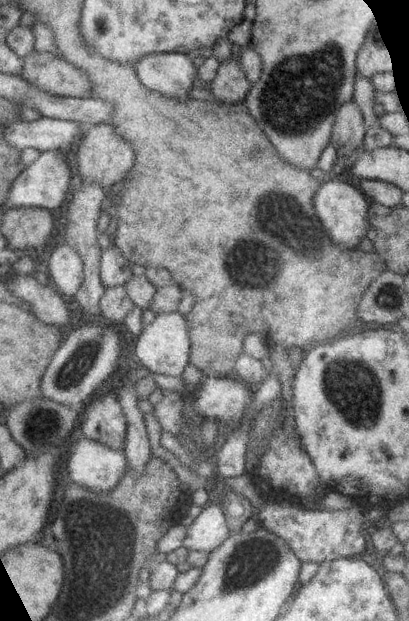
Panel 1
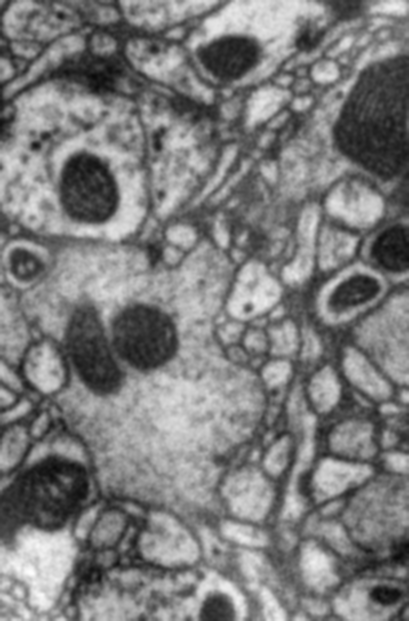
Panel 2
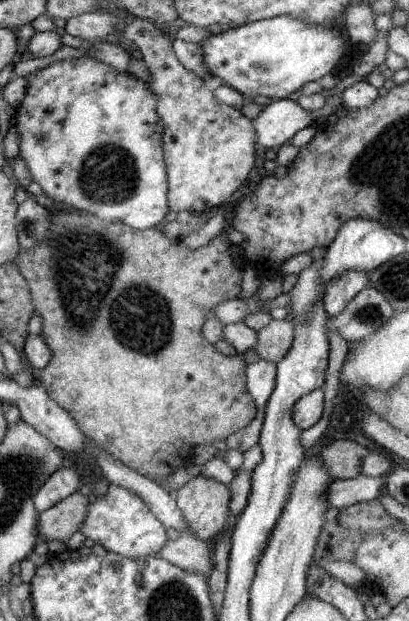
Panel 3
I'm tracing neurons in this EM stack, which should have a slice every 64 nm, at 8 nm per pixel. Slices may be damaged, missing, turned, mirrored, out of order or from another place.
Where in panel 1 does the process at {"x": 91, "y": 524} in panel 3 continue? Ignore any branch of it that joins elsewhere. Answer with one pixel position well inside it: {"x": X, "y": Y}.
{"x": 169, "y": 75}

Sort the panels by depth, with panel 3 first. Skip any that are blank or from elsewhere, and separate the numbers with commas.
3, 2, 1

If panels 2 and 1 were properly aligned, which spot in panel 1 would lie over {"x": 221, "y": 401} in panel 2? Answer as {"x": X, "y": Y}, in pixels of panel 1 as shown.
{"x": 161, "y": 229}

